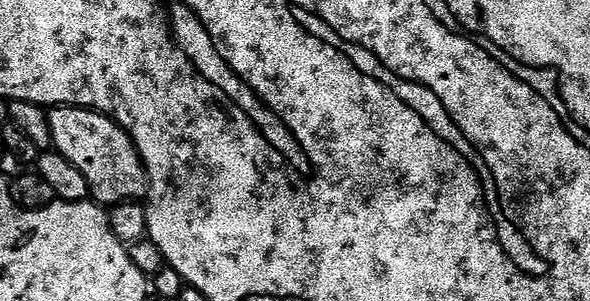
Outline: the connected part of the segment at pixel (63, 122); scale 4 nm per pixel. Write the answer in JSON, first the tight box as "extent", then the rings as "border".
{"extent":[47,106,149,206],"border":[[[72,106],[50,107],[47,115],[52,147],[63,158],[67,158],[67,162],[71,162],[71,166],[75,166],[75,170],[79,170],[79,174],[83,174],[83,178],[87,178],[92,203],[102,206],[127,204],[140,201],[148,193],[149,178],[145,174],[145,164],[141,160],[141,155],[138,154],[132,138],[110,116],[95,112],[92,108],[74,108]]]}

